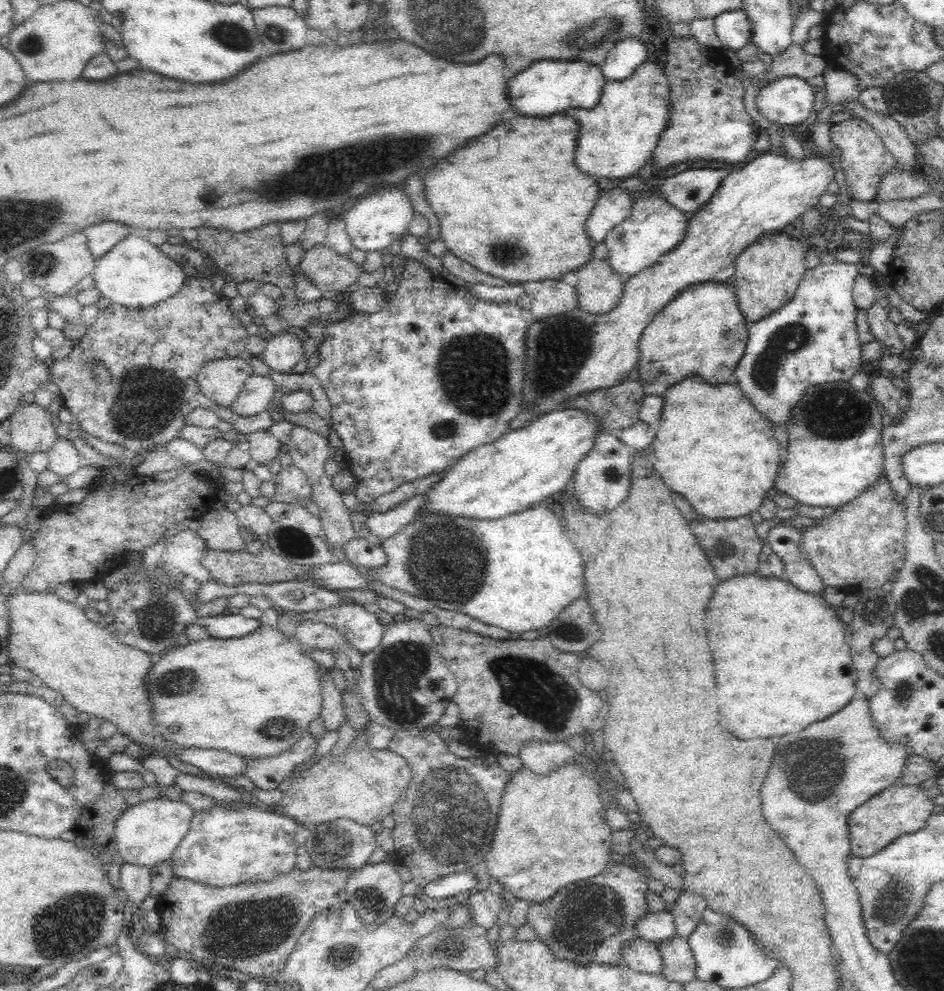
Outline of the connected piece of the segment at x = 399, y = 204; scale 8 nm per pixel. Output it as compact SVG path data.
M398 185L394 188L380 188L356 199L354 203L344 209L342 218L353 248L367 253L388 248L399 234L407 232L408 224L412 222L415 213L403 186Z

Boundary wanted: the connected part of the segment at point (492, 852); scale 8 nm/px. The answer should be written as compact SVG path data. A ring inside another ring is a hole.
M576 762L546 775L534 775L525 767L511 774L504 789L492 844L485 856L491 880L500 882L512 899L541 904L566 885L600 874L611 860L612 852L612 830L606 823L600 800L604 784L602 781L599 784L600 781L592 769L586 770Z

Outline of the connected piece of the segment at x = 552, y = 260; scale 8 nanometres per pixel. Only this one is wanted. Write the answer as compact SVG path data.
M571 112L553 114L548 118L538 118L536 116L528 116L528 118L510 118L504 120L500 124L496 124L490 132L478 136L476 140L472 140L470 144L466 144L464 148L456 150L454 154L438 160L430 172L426 171L422 174L424 183L425 199L432 212L438 217L440 222L439 236L444 240L449 252L454 256L470 263L474 268L484 271L494 277L502 278L510 282L510 284L521 282L538 282L543 280L559 280L562 274L566 272L576 271L585 265L592 258L592 248L595 246L594 241L588 237L586 233L586 221L590 216L592 209L595 207L597 198L599 197L600 187L597 180L590 178L588 174L580 172L574 164L574 148L576 148L576 140L578 140L578 132L580 130L576 119L572 117Z

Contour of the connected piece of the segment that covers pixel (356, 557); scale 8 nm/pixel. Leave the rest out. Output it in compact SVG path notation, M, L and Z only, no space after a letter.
M362 537L350 539L344 544L342 551L346 554L347 562L359 570L380 568L387 560L382 547L372 545L368 539Z

